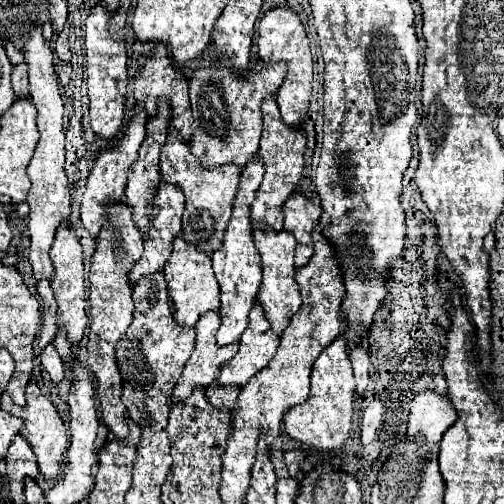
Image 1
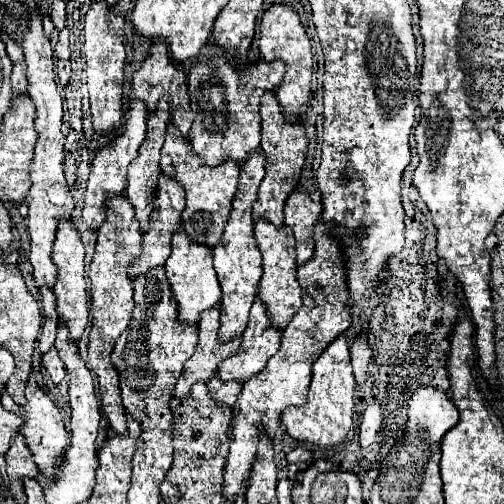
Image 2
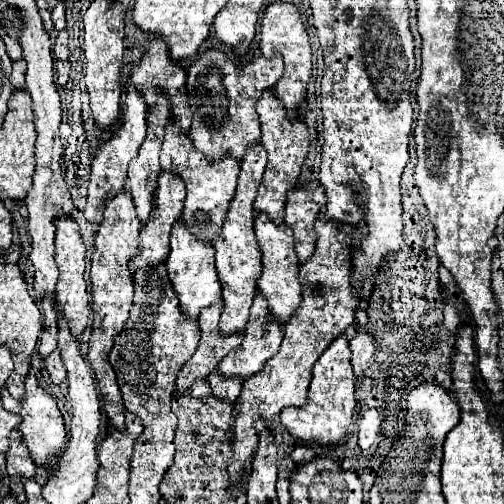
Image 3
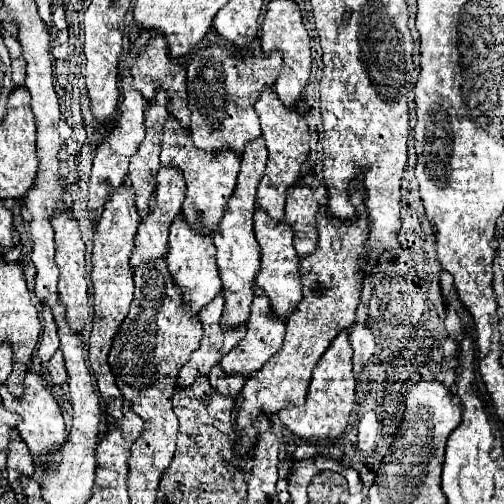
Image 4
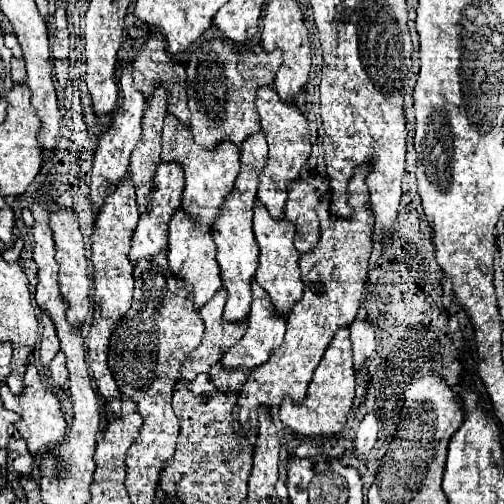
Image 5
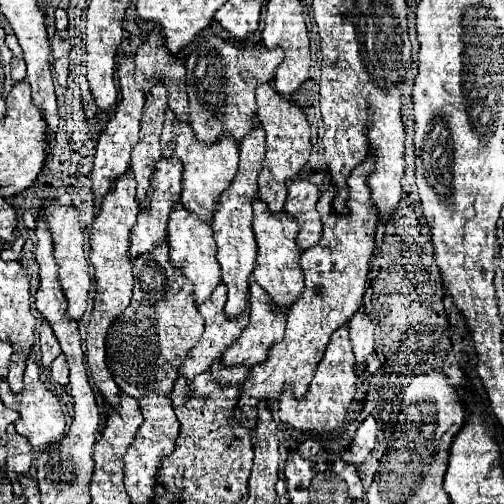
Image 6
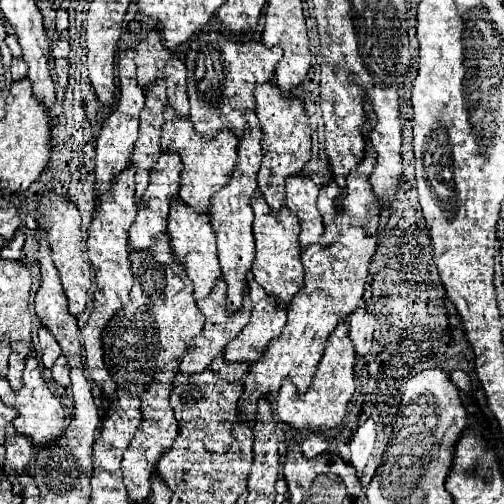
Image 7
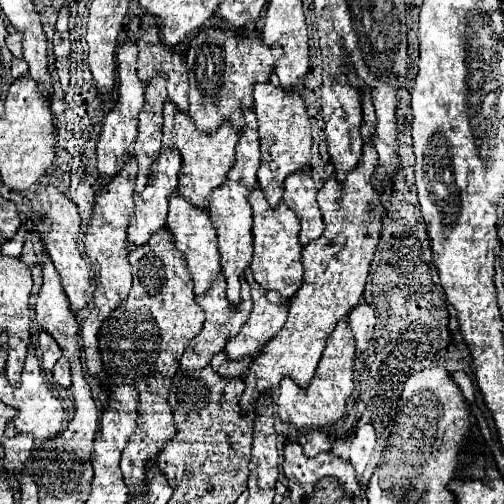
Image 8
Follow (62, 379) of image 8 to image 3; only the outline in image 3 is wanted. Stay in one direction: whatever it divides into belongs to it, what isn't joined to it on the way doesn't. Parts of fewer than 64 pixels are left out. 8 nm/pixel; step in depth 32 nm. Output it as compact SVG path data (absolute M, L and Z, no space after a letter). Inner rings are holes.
M54 350L52 354L48 354L44 358L44 364L46 364L46 370L50 372L50 378L52 378L54 384L60 384L66 378L66 368L62 364L62 358L60 358L58 350Z

